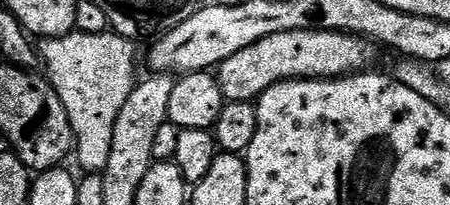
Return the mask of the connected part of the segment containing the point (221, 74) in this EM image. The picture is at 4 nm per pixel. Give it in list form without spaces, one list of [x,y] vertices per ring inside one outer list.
[[[322,29],[291,31],[267,35],[267,39],[243,47],[243,51],[217,66],[215,76],[226,102],[256,102],[267,90],[284,81],[332,79],[372,70],[377,53],[378,46],[364,37],[356,37],[354,33],[332,33]]]

